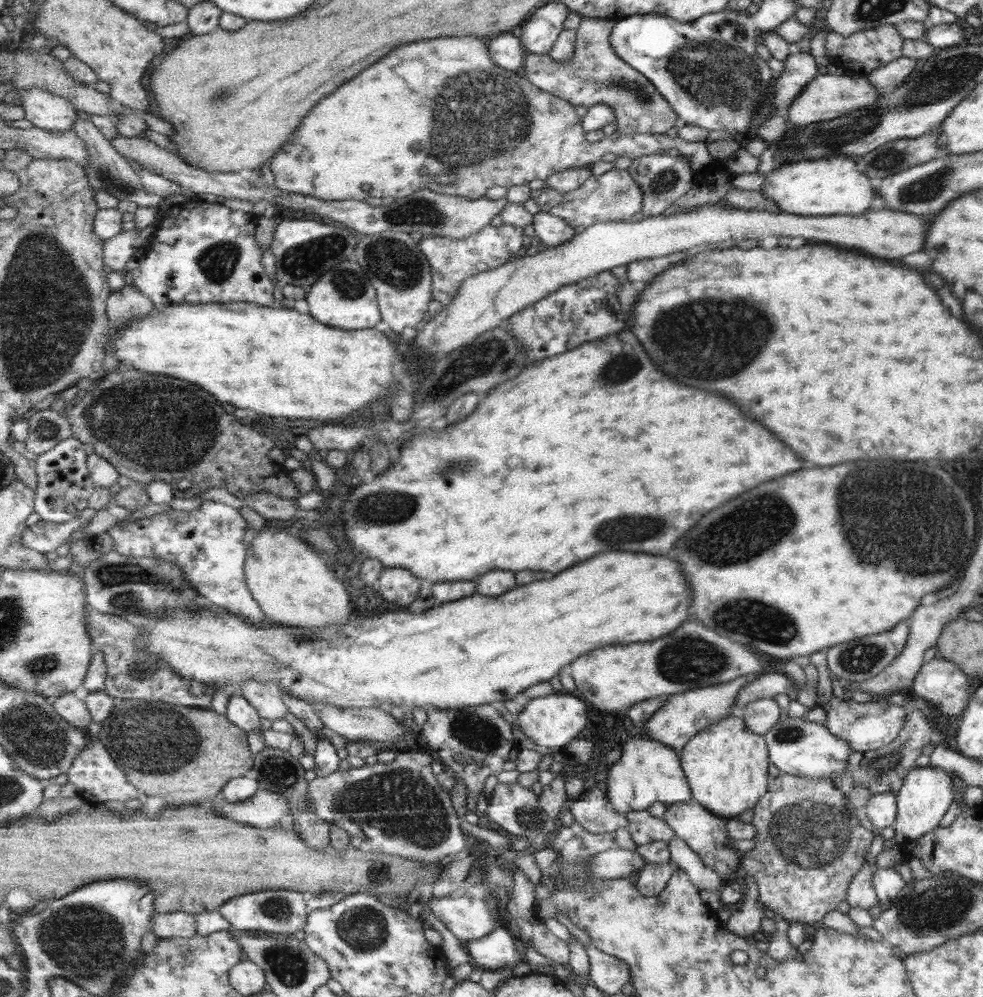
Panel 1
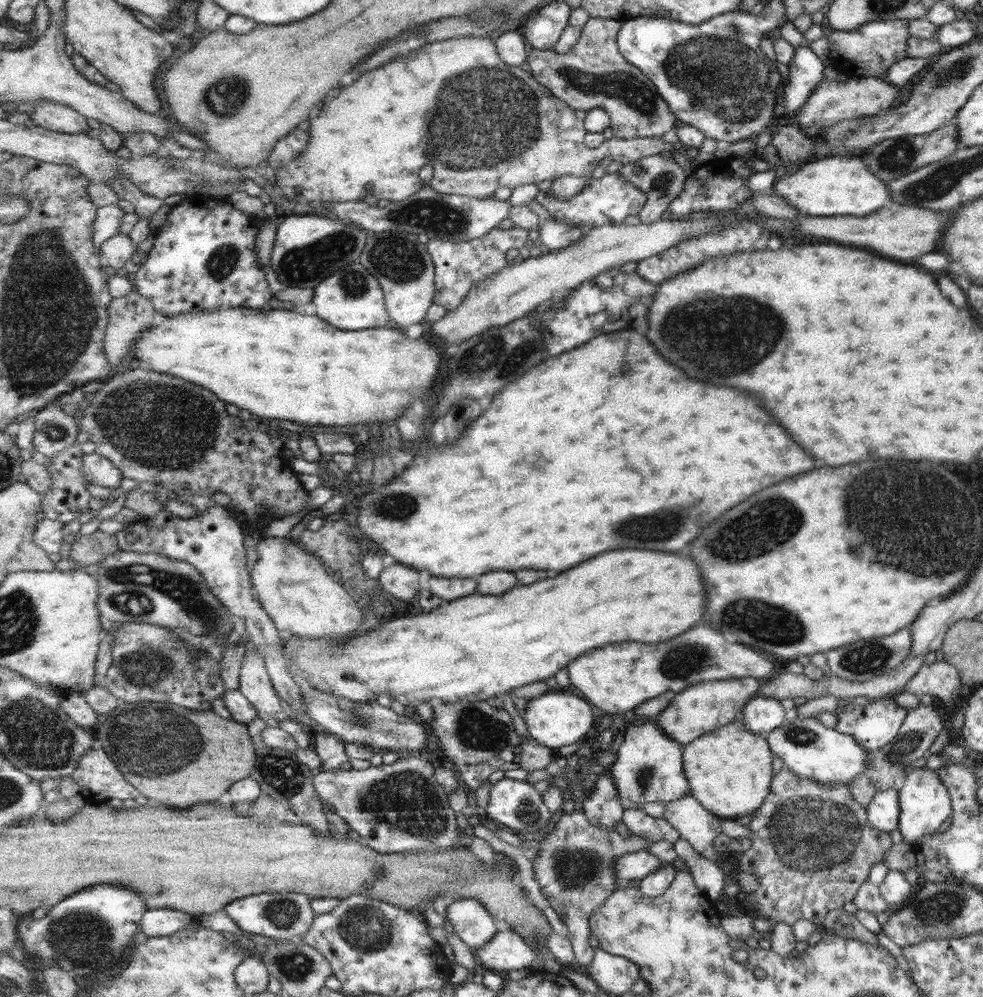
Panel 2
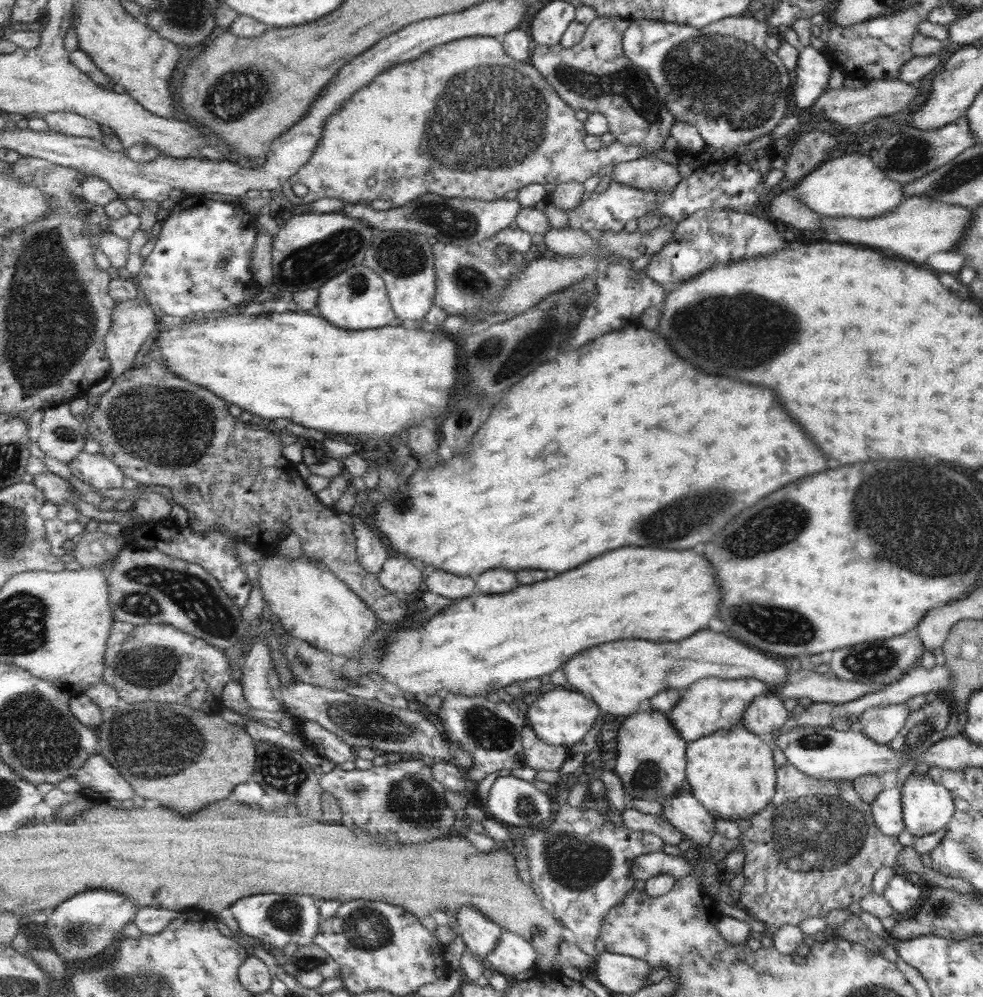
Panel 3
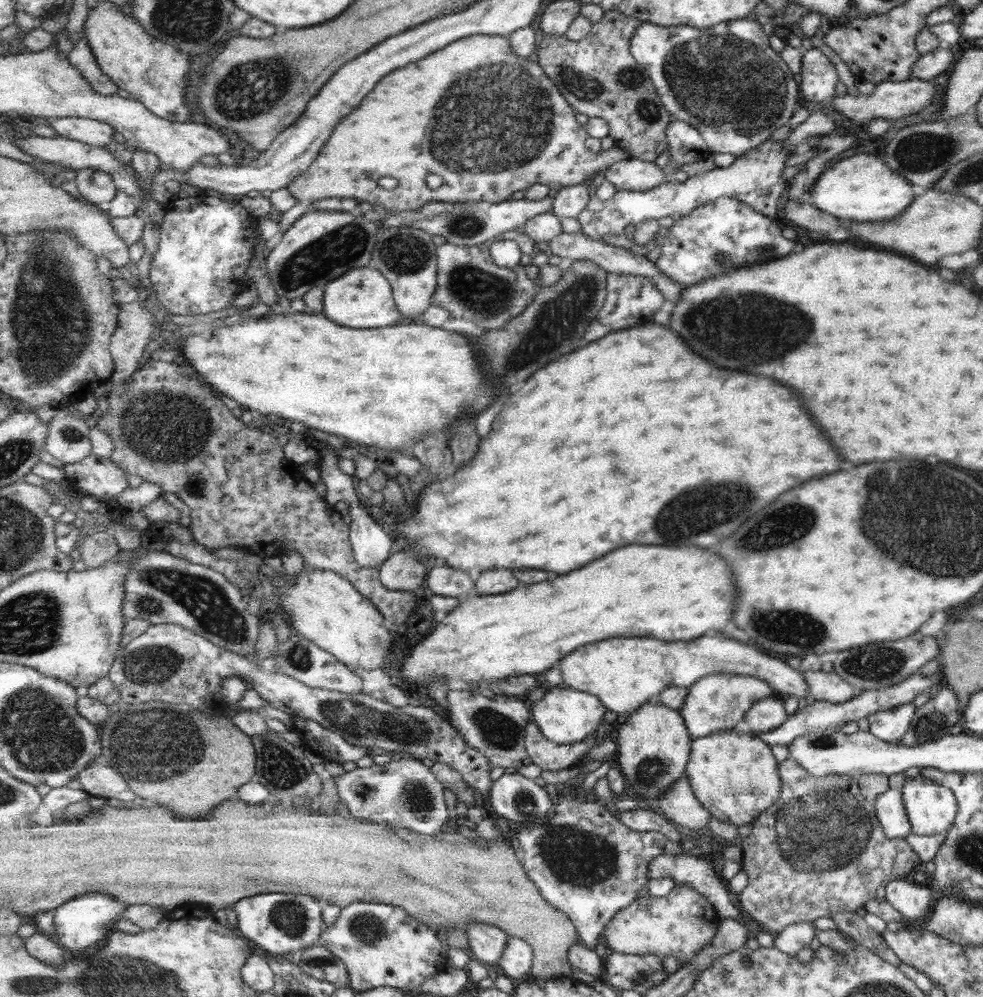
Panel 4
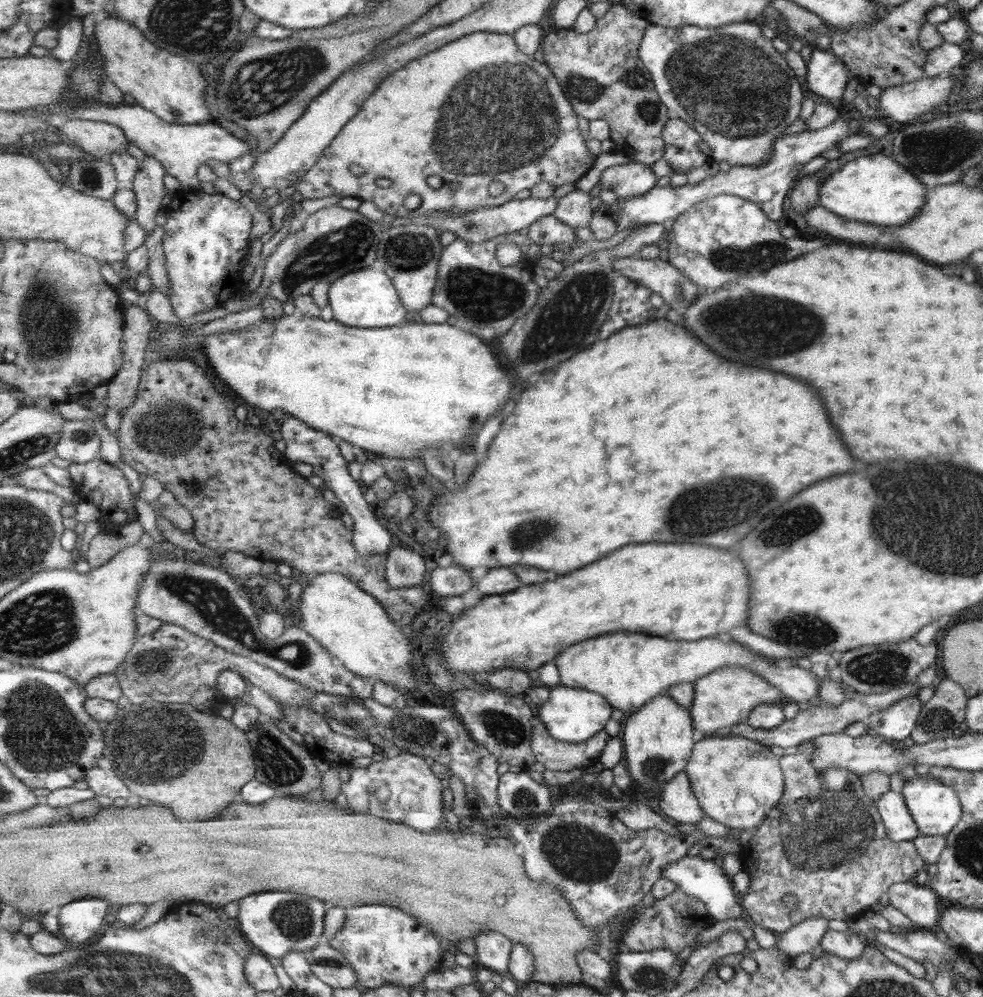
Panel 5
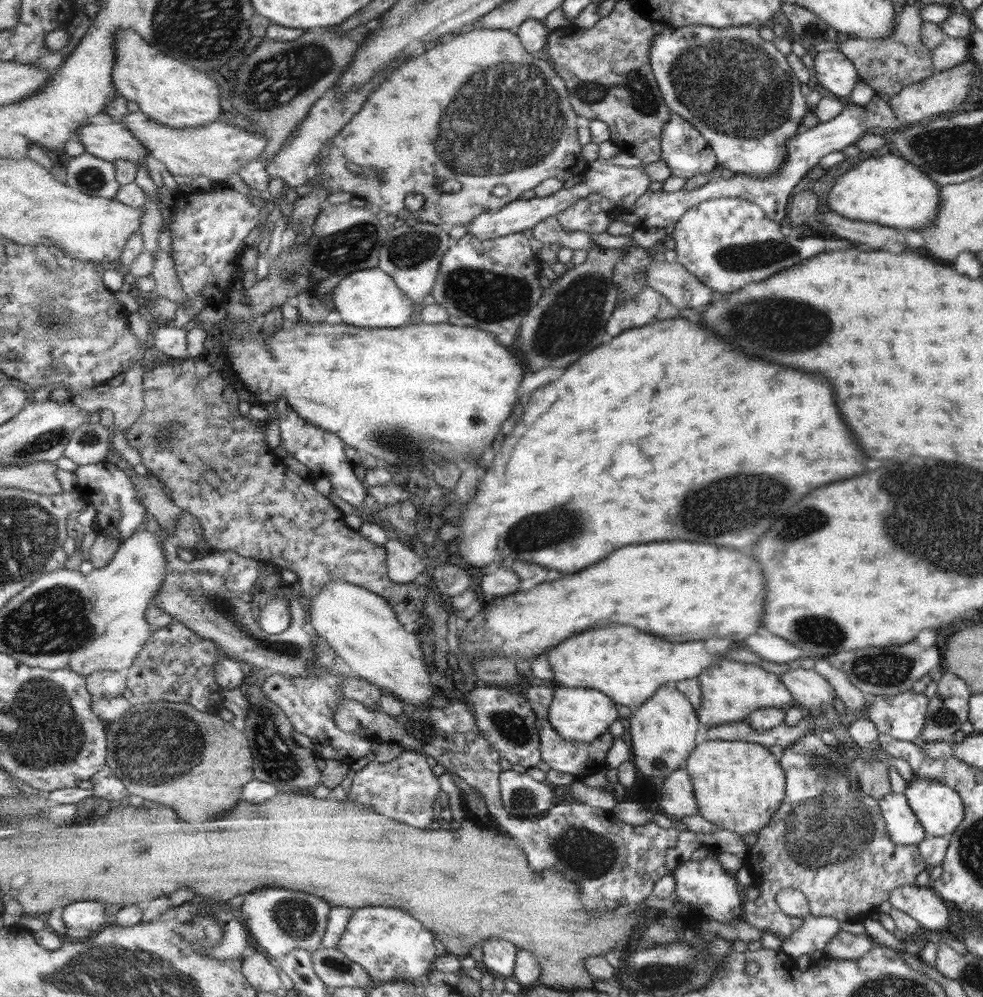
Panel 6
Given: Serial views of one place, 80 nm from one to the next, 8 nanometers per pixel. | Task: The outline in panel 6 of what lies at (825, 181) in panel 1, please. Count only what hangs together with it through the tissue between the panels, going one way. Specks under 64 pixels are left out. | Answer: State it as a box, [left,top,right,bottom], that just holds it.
[827,154,939,230]

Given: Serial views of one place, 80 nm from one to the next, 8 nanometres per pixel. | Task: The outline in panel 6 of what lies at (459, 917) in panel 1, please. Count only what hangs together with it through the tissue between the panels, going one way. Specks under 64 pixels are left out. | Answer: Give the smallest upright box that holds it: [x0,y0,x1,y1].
[481,937,518,978]

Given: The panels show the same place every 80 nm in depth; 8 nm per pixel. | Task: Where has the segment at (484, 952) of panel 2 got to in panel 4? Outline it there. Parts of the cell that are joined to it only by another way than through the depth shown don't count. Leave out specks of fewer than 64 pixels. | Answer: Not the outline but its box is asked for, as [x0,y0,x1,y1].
[500,937,535,981]

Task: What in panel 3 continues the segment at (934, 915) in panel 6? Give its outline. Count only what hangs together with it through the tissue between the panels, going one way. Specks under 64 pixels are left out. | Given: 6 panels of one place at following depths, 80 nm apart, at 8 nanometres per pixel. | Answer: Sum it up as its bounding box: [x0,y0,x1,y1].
[882,873,926,912]

